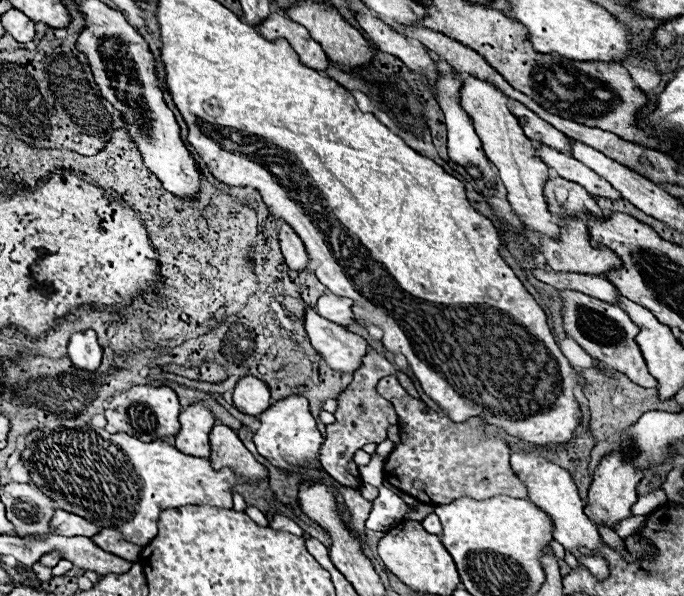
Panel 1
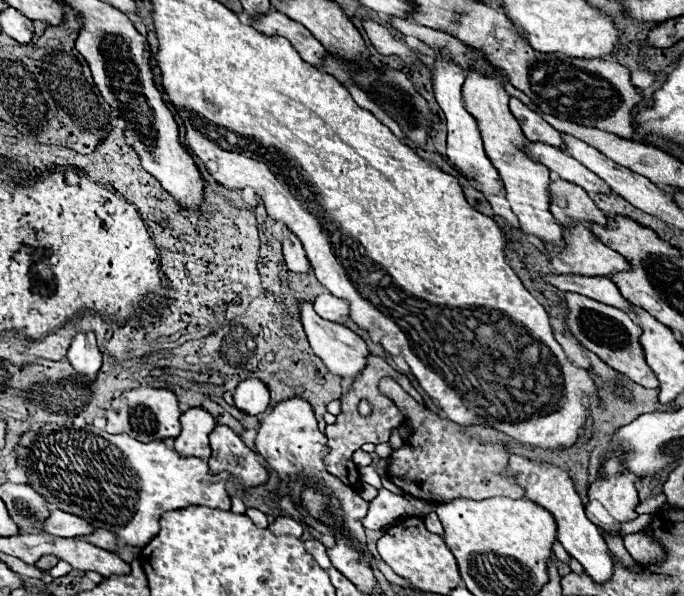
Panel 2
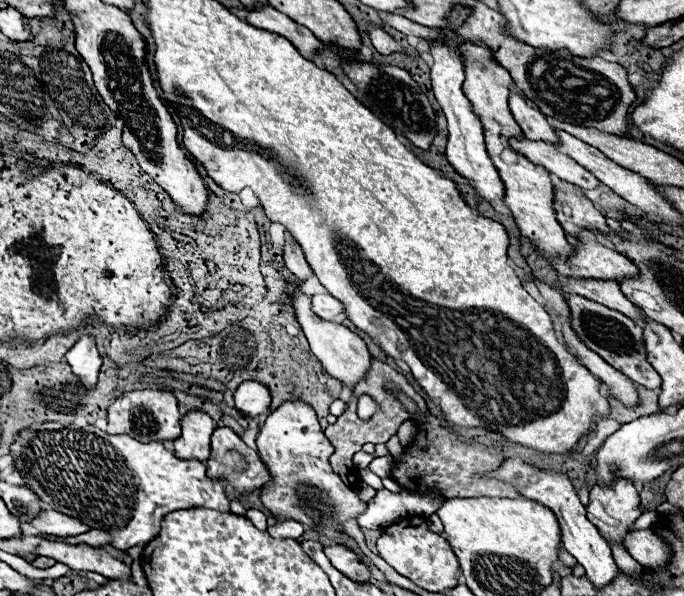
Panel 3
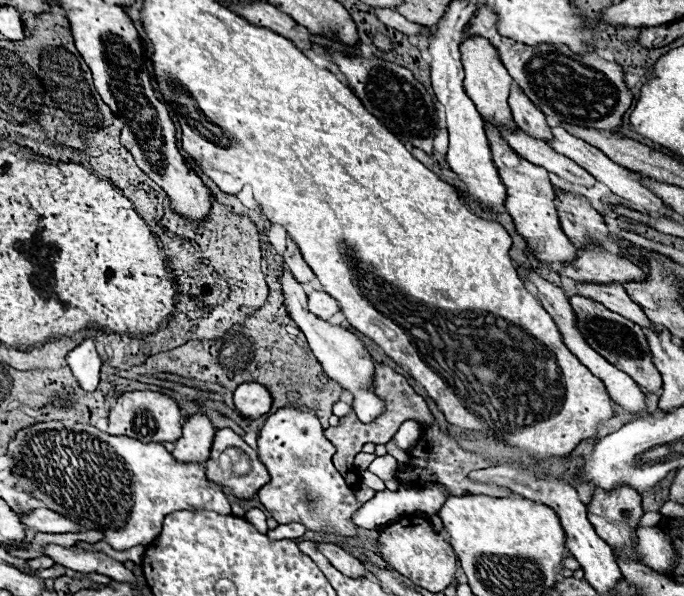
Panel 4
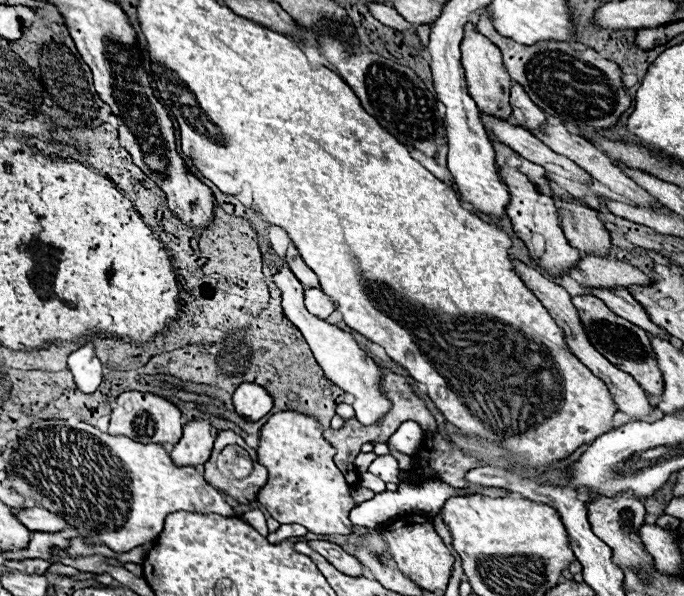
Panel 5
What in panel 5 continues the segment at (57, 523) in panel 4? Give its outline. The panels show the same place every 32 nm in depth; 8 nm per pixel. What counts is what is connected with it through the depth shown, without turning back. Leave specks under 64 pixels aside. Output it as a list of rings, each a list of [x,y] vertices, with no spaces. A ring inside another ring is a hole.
[[[20,508],[20,510],[12,510],[14,518],[18,522],[22,522],[28,530],[32,532],[60,532],[64,528],[68,528],[66,522],[62,522],[62,518],[46,512],[44,508]]]

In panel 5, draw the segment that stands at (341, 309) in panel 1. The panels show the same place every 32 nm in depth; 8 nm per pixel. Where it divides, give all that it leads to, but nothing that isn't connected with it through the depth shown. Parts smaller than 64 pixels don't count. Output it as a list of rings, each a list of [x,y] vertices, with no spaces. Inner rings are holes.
[[[308,288],[308,290],[304,290],[304,304],[306,304],[306,308],[314,316],[324,318],[324,320],[334,312],[332,302],[324,296],[324,292],[320,288]]]

